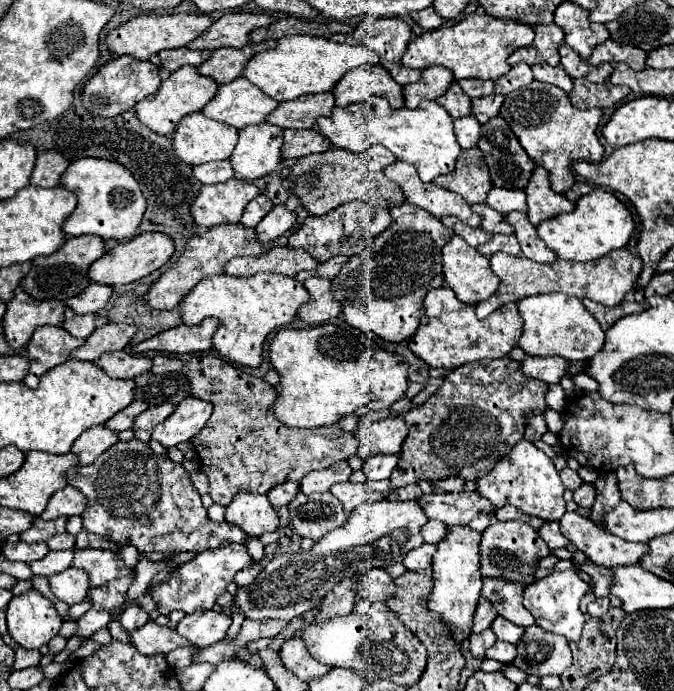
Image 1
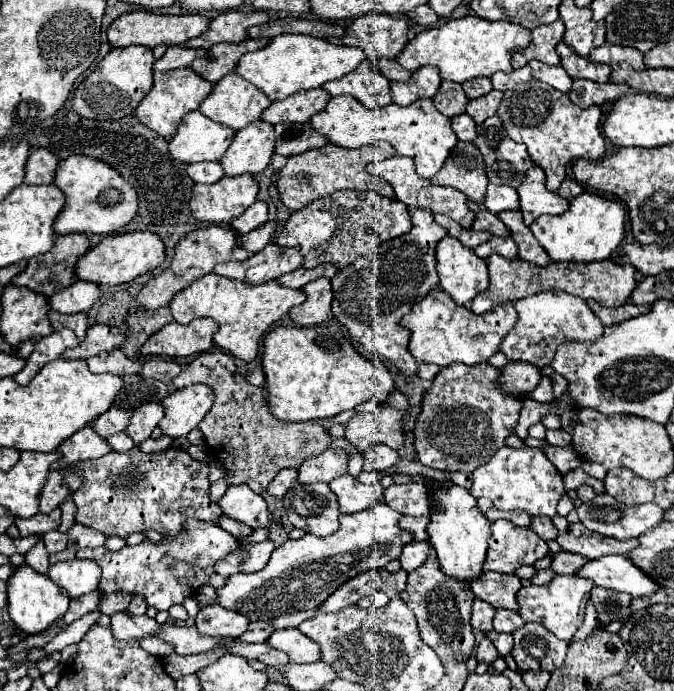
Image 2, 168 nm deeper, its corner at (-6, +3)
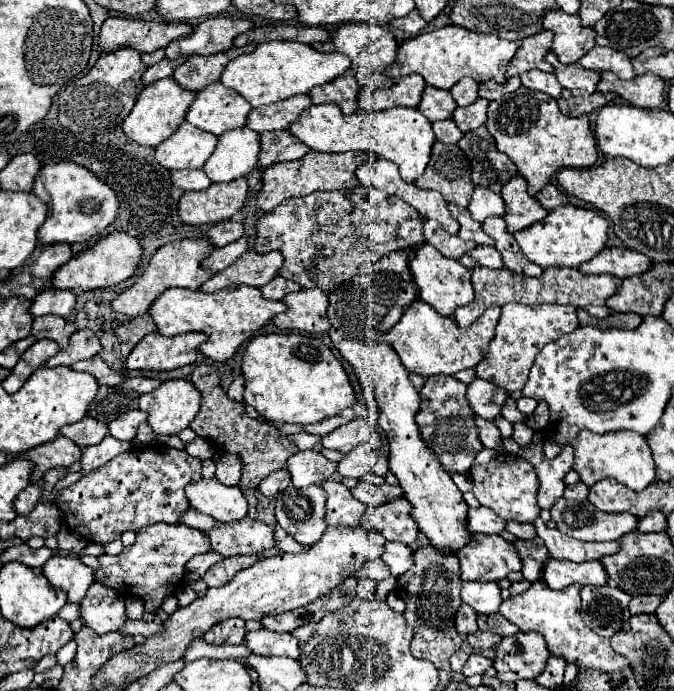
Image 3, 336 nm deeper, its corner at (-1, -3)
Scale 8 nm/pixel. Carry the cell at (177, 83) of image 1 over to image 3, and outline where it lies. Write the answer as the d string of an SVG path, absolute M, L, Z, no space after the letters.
M165 78L159 82L153 82L149 86L145 86L145 90L139 94L139 100L135 102L131 114L123 120L121 128L123 132L135 140L137 144L143 146L159 146L169 134L173 134L177 130L177 126L185 120L185 114L189 110L189 106L195 100L195 92L187 92L185 88L181 88L173 78Z

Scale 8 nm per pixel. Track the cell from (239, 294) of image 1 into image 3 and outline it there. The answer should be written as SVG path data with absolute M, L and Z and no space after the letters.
M235 286L211 294L201 290L169 288L151 306L153 322L157 324L157 330L165 336L177 336L183 332L205 332L207 342L203 342L199 350L215 362L231 360L235 352L243 344L247 344L279 312L285 312L285 302L267 300L253 286Z

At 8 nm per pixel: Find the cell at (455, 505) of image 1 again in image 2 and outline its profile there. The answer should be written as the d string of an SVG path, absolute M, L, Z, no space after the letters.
M392 484L384 490L384 502L408 516L428 516L432 502L428 498L428 488L424 484Z

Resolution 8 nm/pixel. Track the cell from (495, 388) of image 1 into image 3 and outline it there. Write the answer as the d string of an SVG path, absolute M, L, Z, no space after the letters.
M429 376L425 386L421 388L421 410L415 416L415 422L419 426L421 438L425 444L433 450L435 458L441 462L441 466L455 474L467 474L471 464L475 462L475 456L483 450L483 442L479 438L479 428L475 424L475 412L469 408L469 402L465 400L469 384L457 380L455 376Z

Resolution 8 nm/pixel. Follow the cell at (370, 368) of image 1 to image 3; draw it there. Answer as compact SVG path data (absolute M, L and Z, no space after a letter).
M289 332L289 334L261 334L261 336L253 338L253 340L249 340L249 344L247 344L247 348L245 348L245 354L243 354L241 370L243 370L243 376L247 378L243 402L249 404L249 406L253 406L253 408L255 408L265 420L269 420L269 422L291 422L291 424L303 424L303 426L305 426L305 424L317 424L317 422L321 422L321 420L325 420L325 418L329 418L329 416L339 414L339 412L345 410L345 408L351 408L351 406L357 402L355 390L353 390L353 386L351 386L351 380L349 380L349 376L347 376L343 364L341 364L341 362L335 358L335 354L331 352L331 348L327 348L325 344L317 342L315 338L303 336L303 334L299 334L299 332Z

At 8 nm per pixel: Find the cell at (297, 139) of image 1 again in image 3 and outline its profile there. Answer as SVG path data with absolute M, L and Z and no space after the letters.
M263 132L261 134L261 152L259 152L259 166L267 168L277 162L297 160L303 158L311 148L305 146L299 138L293 138L291 132Z

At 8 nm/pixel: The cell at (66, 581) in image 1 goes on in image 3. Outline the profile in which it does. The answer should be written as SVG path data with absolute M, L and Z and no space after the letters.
M55 554L43 566L43 574L55 588L61 588L67 594L67 602L79 602L95 582L93 570L75 556Z

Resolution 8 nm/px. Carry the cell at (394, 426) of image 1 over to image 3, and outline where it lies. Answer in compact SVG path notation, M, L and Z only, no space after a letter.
M355 418L339 428L335 428L331 434L327 434L321 444L331 450L339 450L341 454L349 454L357 444L369 442L373 448L381 448L381 434L377 428L369 428L369 422L365 418Z

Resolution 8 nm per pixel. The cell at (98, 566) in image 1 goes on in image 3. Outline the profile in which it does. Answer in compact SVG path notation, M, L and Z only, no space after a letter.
M157 522L137 532L137 542L125 548L119 556L99 556L99 568L95 570L95 582L107 584L123 598L139 596L145 602L145 612L157 614L167 596L173 596L177 586L185 580L185 564L203 552L209 552L209 538L185 524Z

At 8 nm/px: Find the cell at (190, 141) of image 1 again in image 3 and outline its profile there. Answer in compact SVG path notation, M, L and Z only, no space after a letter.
M187 120L155 148L155 158L167 170L203 168L207 158L215 152L217 136L203 132Z

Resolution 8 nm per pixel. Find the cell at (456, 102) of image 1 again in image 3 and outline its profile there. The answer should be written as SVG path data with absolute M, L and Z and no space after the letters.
M427 86L421 98L421 104L417 108L425 114L425 118L429 118L429 122L437 122L437 120L451 118L453 110L457 108L457 102L453 100L449 90Z

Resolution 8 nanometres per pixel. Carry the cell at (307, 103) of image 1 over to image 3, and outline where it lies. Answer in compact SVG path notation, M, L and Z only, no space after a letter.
M301 94L265 108L253 108L247 116L247 126L259 134L265 130L287 130L309 106L311 98Z

